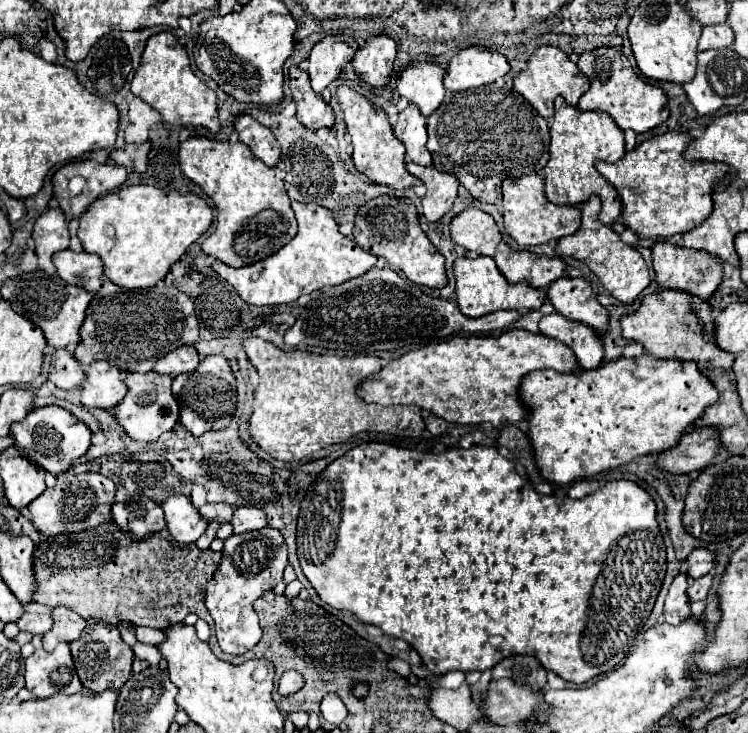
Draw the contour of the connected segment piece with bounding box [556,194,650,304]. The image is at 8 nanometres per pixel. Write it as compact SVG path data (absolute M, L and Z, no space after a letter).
M596 194L588 202L580 204L580 212L582 212L580 228L574 234L558 240L556 254L570 256L570 258L584 262L616 300L632 304L636 300L636 296L650 284L650 274L648 274L644 258L640 256L638 250L634 250L632 246L626 246L610 226L606 226L598 220L600 198L596 198Z

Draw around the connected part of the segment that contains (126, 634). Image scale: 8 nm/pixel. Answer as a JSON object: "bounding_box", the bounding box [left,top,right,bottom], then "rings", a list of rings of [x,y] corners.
{"bounding_box":[117,621,137,647],"rings":[[[124,621],[118,623],[117,625],[117,628],[121,634],[122,639],[130,647],[133,647],[137,643],[134,627],[134,625]]]}

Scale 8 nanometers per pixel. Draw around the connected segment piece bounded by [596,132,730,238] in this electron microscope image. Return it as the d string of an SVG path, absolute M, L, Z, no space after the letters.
M680 132L654 136L614 164L596 162L596 170L616 188L622 202L622 224L638 238L668 238L678 232L688 232L700 226L712 212L712 188L716 180L728 174L726 164L718 162L688 162L682 158L690 138Z

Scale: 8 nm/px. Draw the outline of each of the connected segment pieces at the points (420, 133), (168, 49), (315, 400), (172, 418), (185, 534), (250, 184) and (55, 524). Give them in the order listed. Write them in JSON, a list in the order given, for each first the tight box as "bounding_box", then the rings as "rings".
[{"bounding_box":[394,104,432,166],"rings":[[[410,104],[406,110],[398,114],[394,134],[404,142],[408,160],[422,166],[432,166],[432,156],[430,150],[426,148],[426,140],[428,140],[426,118],[420,114],[418,106]]]},{"bounding_box":[132,32,218,132],"rings":[[[160,32],[148,38],[142,64],[132,80],[132,94],[148,102],[156,112],[160,112],[162,120],[168,124],[180,126],[204,126],[212,132],[218,132],[218,110],[216,110],[216,92],[208,88],[190,68],[190,58],[186,50],[178,44],[172,32]]]},{"bounding_box":[242,338,424,462],"rings":[[[246,338],[242,346],[260,374],[250,416],[250,436],[276,460],[300,462],[312,452],[346,442],[358,432],[386,432],[408,438],[424,432],[422,408],[416,404],[382,408],[358,396],[360,382],[382,368],[378,356],[322,355],[306,350],[286,352],[262,338]]]},{"bounding_box":[116,370,180,442],"rings":[[[154,370],[148,374],[132,372],[126,376],[124,382],[128,386],[128,394],[116,406],[116,418],[130,438],[140,440],[140,442],[152,442],[160,434],[170,432],[176,426],[180,410],[178,410],[178,402],[174,398],[174,394],[170,390],[170,386],[172,386],[170,374],[156,374]]]},{"bounding_box":[162,494,208,544],"rings":[[[172,494],[170,498],[166,498],[162,502],[162,510],[168,522],[168,532],[178,544],[196,542],[208,526],[198,508],[194,508],[190,498],[184,494]]]},{"bounding_box":[178,136,296,268],"rings":[[[190,136],[180,144],[178,160],[184,176],[200,184],[218,210],[216,230],[202,242],[204,254],[240,268],[268,258],[294,238],[296,218],[284,182],[246,144]]]},{"bounding_box":[28,472,116,536],"rings":[[[66,472],[58,476],[54,488],[46,488],[46,492],[28,506],[28,512],[32,514],[34,526],[46,536],[56,536],[62,532],[80,532],[86,528],[94,528],[102,522],[108,522],[112,518],[110,508],[114,504],[114,494],[116,484],[102,474]]]}]

